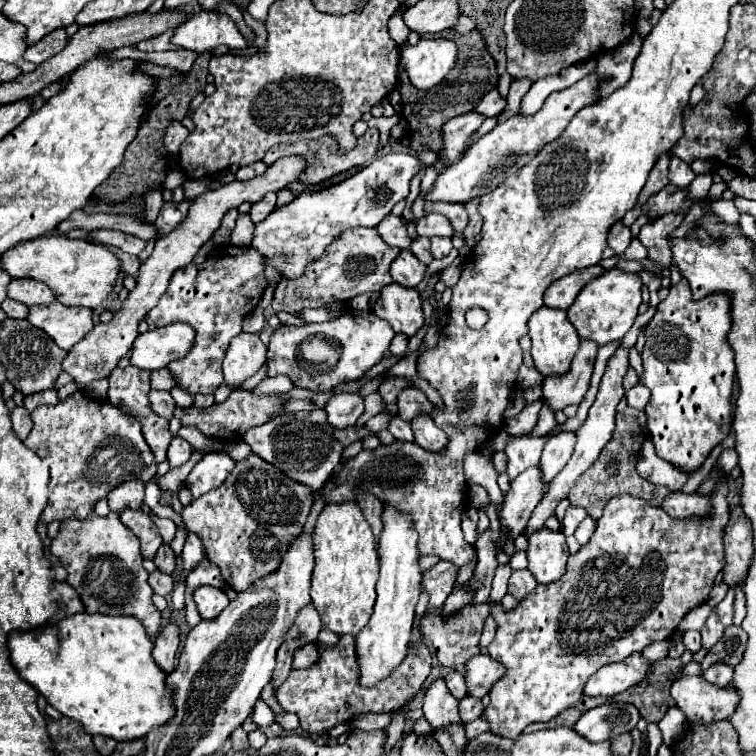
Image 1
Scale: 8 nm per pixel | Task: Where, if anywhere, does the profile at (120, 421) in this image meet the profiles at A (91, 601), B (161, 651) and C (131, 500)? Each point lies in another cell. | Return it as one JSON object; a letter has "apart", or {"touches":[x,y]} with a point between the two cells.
{"A":{"touches":[77,517]},"B":"apart","C":{"touches":[122,483]}}

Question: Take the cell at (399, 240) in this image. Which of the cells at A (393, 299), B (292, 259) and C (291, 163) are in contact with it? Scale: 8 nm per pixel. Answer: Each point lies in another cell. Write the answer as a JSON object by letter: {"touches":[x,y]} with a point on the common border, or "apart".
{"A":"apart","B":{"touches":[382,219]},"C":"apart"}

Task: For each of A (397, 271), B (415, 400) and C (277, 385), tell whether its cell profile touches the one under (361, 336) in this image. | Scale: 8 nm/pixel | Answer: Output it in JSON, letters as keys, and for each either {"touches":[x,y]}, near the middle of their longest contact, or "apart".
{"A":"apart","B":"apart","C":{"touches":[284,375]}}

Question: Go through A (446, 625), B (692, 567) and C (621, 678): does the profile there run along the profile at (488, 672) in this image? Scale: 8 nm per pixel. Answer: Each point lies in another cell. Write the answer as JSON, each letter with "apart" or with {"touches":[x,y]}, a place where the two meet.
{"A":{"touches":[467,662]},"B":{"touches":[502,675]},"C":"apart"}

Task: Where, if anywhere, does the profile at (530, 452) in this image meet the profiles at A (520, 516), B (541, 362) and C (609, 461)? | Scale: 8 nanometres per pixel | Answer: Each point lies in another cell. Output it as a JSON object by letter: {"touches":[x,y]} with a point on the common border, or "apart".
{"A":{"touches":[525,469]},"B":"apart","C":"apart"}

